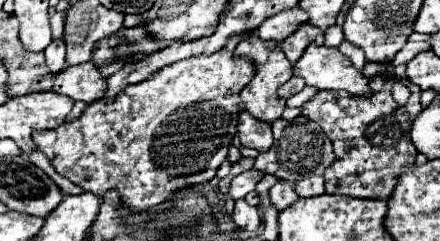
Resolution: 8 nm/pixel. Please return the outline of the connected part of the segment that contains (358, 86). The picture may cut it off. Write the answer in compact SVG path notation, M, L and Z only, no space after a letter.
M310 44L292 70L316 90L346 90L352 96L372 96L370 78L356 70L338 48Z

